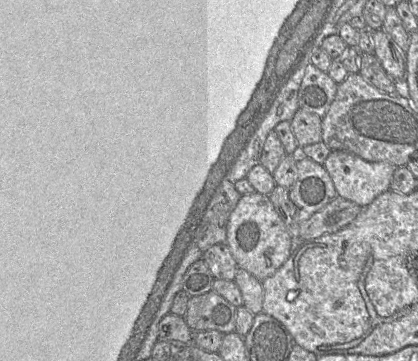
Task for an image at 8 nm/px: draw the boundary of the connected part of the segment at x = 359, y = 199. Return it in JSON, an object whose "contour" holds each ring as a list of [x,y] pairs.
{"contour":[[[331,151],[324,163],[338,196],[361,207],[372,203],[391,187],[396,167],[387,162],[368,162],[344,151]]]}

